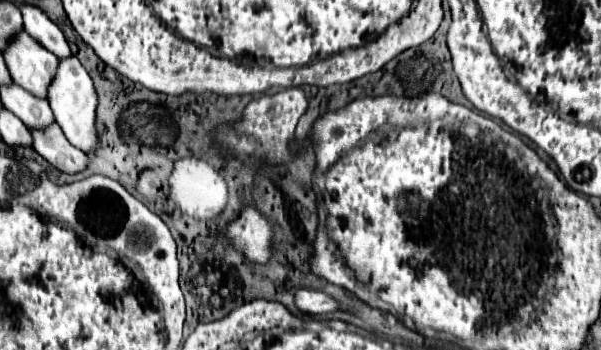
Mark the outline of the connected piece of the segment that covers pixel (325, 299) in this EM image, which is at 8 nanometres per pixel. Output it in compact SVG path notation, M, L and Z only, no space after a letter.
M301 289L299 293L295 293L295 305L303 313L311 313L311 315L323 315L341 309L341 303L337 299L329 297L323 291L311 291L311 289Z

